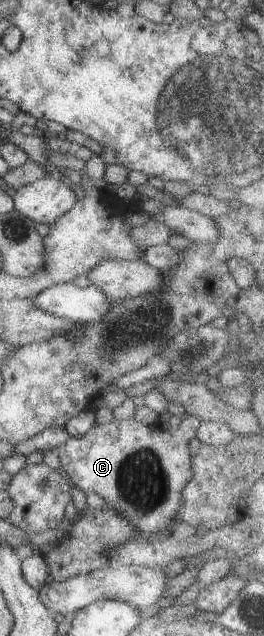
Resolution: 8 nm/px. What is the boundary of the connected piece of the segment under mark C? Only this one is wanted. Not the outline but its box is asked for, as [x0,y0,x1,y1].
[57,415,199,538]

